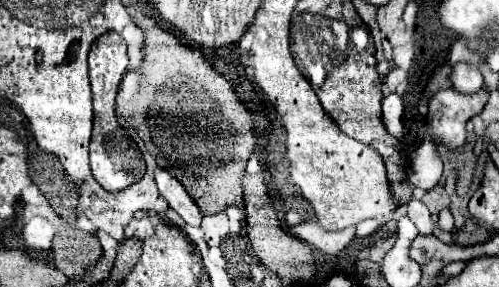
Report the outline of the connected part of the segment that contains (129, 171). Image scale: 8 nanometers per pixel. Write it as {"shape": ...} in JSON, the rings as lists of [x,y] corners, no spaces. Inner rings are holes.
{"shape":[[[108,31],[92,43],[90,55],[90,85],[92,85],[92,101],[94,101],[94,131],[90,141],[90,167],[94,179],[108,191],[118,193],[130,187],[132,183],[140,181],[144,175],[144,157],[138,151],[132,137],[120,127],[118,117],[114,113],[114,99],[118,93],[118,85],[122,75],[128,69],[128,55],[126,55],[126,41],[116,33]]]}

